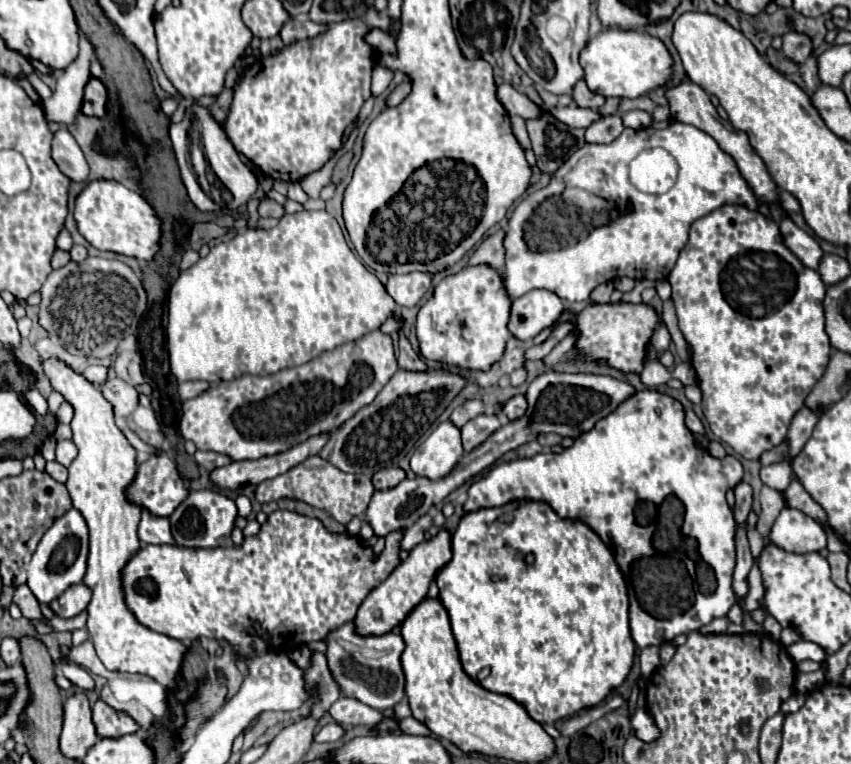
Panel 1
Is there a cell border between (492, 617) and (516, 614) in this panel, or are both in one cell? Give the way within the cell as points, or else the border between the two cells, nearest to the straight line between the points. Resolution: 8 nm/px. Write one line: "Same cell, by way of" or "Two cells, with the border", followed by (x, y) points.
Same cell, by way of (503, 607)

